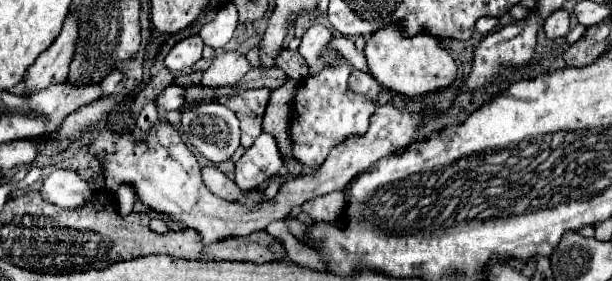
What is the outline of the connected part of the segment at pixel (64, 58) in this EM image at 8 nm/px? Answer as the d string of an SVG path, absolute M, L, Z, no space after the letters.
M66 17L64 27L58 39L36 59L36 63L28 69L24 77L24 85L28 91L46 89L48 85L60 83L68 77L70 57L74 55L78 43L78 17Z

